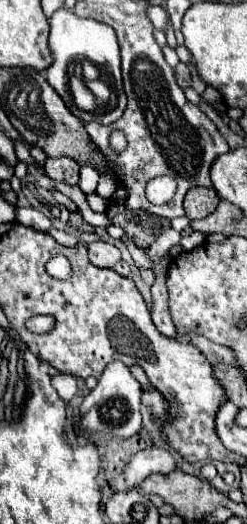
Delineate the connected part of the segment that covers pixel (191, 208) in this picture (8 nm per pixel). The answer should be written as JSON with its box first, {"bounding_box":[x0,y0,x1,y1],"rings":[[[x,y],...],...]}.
{"bounding_box":[185,189,219,219],"rings":[[[191,189],[185,197],[185,215],[189,219],[203,219],[207,217],[215,207],[219,205],[219,195],[215,195],[215,189]]]}

